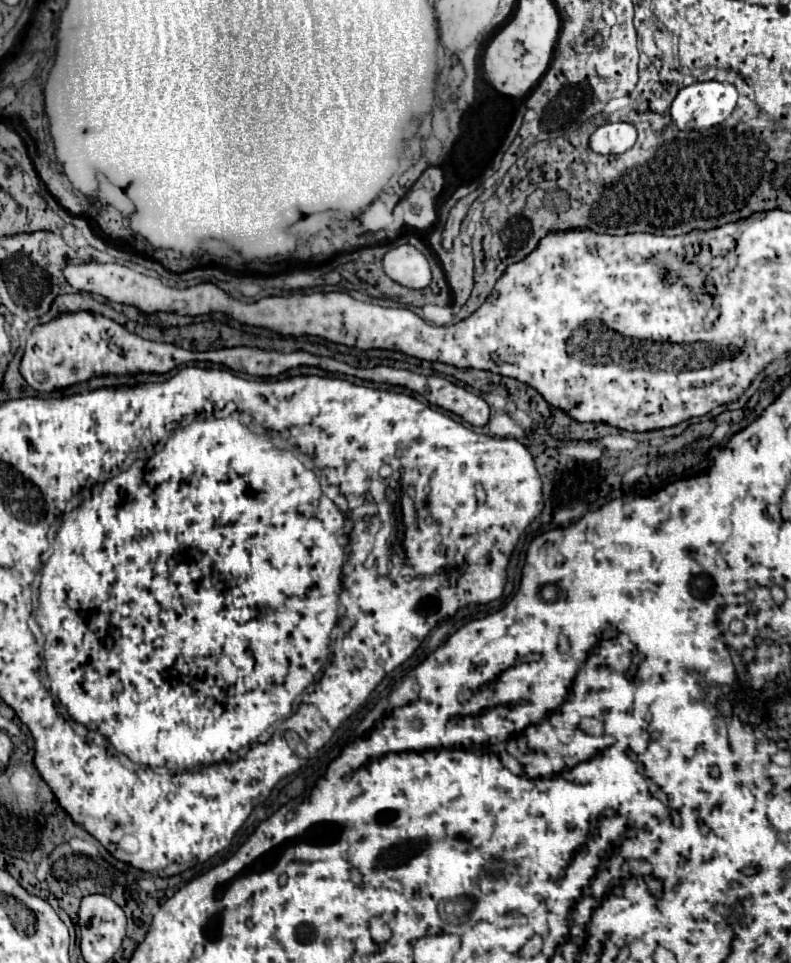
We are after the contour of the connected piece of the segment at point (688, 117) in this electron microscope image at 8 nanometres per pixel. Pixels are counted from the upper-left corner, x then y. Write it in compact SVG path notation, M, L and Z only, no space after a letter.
M700 81L678 91L670 115L676 127L684 131L702 131L722 123L734 111L736 99L738 91L734 85Z

